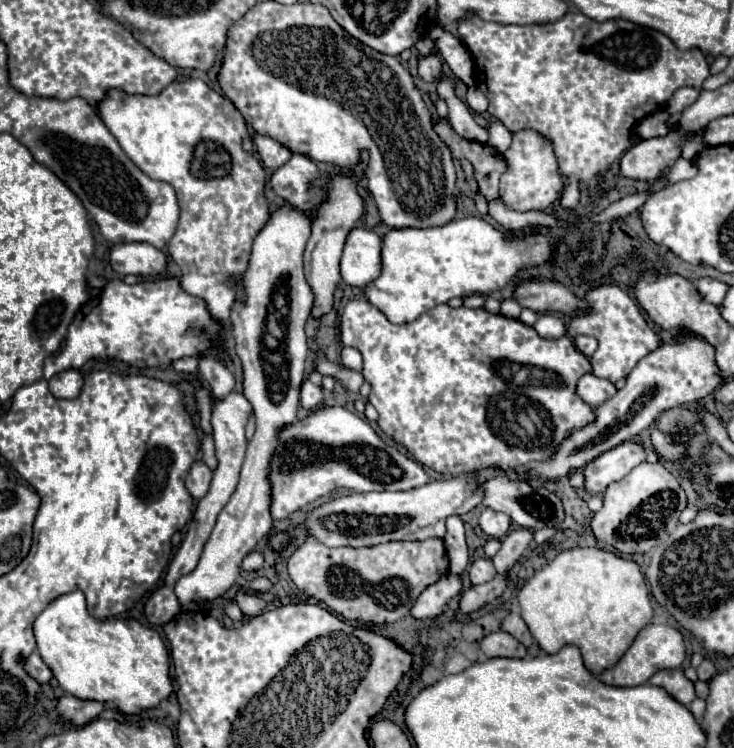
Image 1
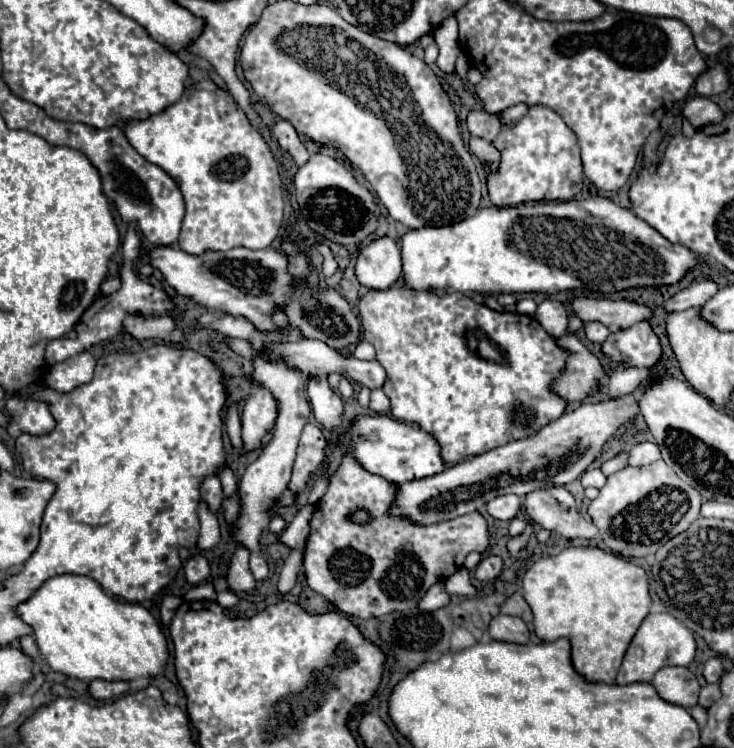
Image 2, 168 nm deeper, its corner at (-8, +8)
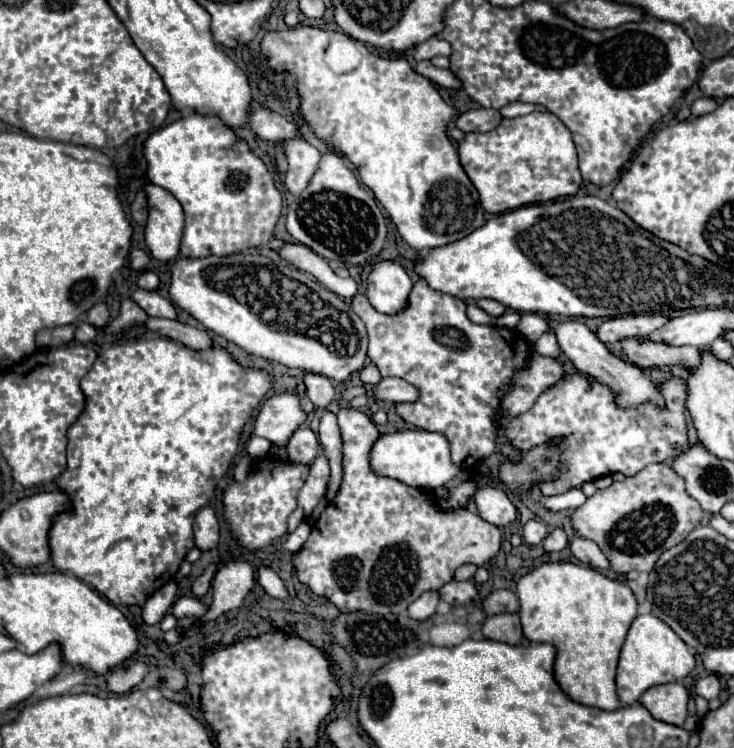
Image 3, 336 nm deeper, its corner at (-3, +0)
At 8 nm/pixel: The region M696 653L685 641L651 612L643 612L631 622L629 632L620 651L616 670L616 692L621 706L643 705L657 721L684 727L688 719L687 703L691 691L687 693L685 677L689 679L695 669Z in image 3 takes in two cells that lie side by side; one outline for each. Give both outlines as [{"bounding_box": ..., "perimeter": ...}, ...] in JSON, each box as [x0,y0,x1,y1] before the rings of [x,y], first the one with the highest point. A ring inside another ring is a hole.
[{"bounding_box":[616,612,696,706],"perimeter":[[[643,612],[631,622],[629,632],[620,651],[616,670],[616,692],[621,706],[634,706],[640,702],[643,693],[664,683],[685,682],[695,669],[696,653],[685,641],[651,612]]]},{"bounding_box":[639,682,692,727],"perimeter":[[[683,682],[655,685],[643,693],[639,703],[657,721],[684,727],[685,720],[688,719],[687,703],[692,694],[690,689],[687,693],[684,685]]]}]

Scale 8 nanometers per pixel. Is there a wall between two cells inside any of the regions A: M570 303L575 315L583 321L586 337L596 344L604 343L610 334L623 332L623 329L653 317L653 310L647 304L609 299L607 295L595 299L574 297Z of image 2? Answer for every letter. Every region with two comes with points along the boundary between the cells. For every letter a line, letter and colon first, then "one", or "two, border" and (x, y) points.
A: two, border (583, 324), (591, 321), (601, 322), (611, 333)

